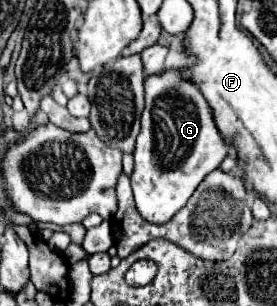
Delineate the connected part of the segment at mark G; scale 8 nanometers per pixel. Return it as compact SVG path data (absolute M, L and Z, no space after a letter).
M165 71L157 73L145 79L145 111L141 117L141 133L137 137L135 145L135 169L131 175L131 187L135 193L135 205L141 217L153 225L167 223L193 195L197 185L203 181L203 177L211 171L215 171L221 161L225 159L229 147L223 143L213 119L211 111L207 111L207 101L179 71Z

